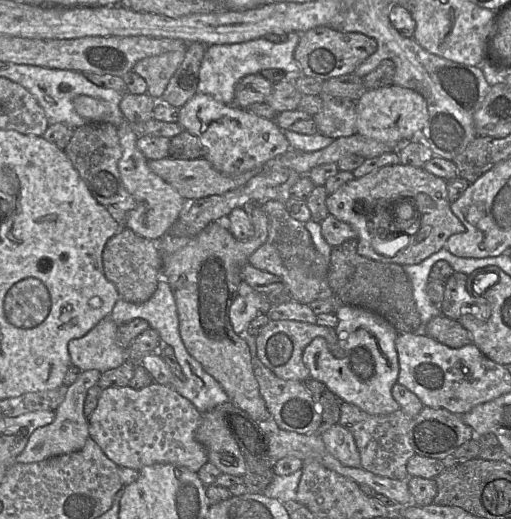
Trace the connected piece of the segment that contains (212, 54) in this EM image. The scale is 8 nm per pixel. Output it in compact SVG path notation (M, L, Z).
M290 33L286 41L273 43L264 37L236 44L206 46L200 67L198 92L209 95L226 105L235 104L235 87L245 76L259 74L265 69L280 69L286 74L303 75L294 59L300 34Z

